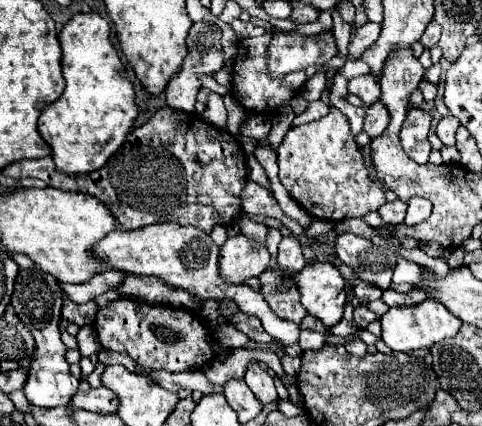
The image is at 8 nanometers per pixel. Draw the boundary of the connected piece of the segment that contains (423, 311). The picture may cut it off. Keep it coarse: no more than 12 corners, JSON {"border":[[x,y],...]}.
{"border":[[435,299],[391,307],[381,339],[417,351],[457,335],[461,319]]}

